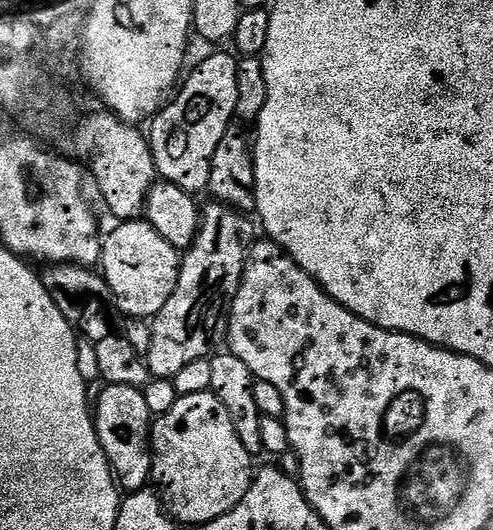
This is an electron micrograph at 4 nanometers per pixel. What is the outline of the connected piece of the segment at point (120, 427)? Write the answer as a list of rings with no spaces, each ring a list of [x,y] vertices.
[[[104,384],[101,389],[100,397],[94,400],[94,419],[102,450],[108,456],[117,485],[125,493],[141,491],[152,474],[150,413],[146,398],[141,389],[130,386]]]

